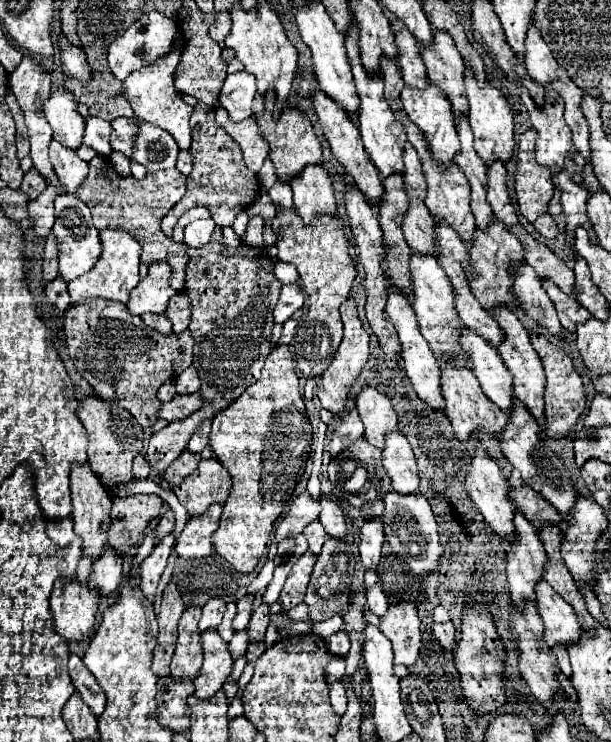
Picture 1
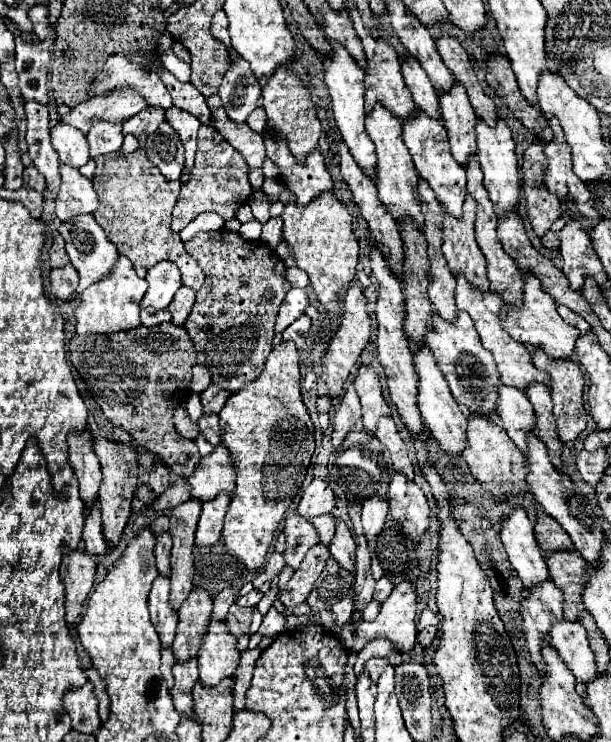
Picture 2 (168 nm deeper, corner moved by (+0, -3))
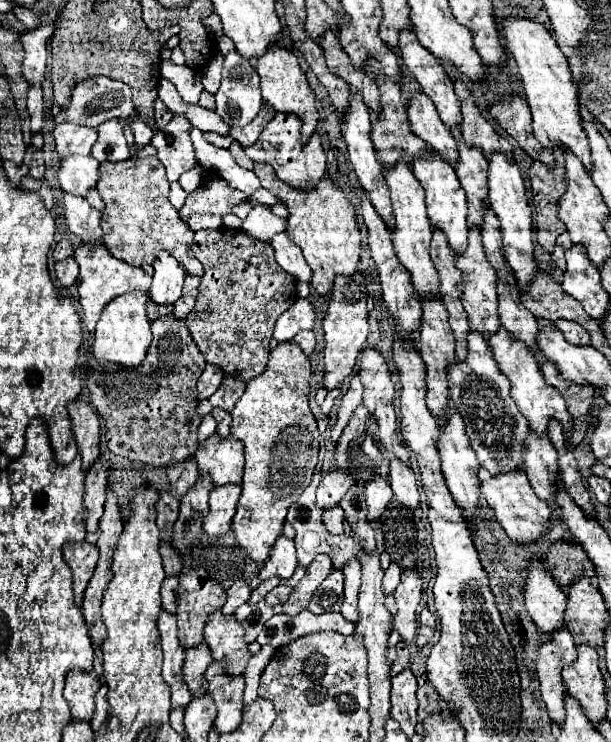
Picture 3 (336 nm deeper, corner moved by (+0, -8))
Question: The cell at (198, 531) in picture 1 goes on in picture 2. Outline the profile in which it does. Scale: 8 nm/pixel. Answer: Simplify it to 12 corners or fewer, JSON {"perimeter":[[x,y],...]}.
{"perimeter":[[228,493],[202,503],[196,539],[210,547],[220,539]]}

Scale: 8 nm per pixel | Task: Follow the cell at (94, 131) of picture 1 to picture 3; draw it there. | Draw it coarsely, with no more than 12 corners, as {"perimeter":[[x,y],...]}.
{"perimeter":[[114,118],[96,128],[92,156],[122,162],[130,156],[122,124]]}

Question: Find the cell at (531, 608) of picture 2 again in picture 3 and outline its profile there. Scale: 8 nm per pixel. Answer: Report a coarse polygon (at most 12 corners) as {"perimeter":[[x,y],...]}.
{"perimeter":[[568,628],[546,636],[538,650],[542,700],[562,726],[566,688],[560,674],[574,664]]}

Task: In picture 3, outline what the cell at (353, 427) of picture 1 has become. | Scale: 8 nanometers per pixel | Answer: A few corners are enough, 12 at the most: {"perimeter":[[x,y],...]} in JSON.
{"perimeter":[[360,378],[350,380],[342,398],[336,424],[332,442],[338,442],[352,412],[362,402]]}

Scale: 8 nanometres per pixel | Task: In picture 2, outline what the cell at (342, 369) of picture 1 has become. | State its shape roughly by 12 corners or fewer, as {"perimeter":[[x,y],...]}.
{"perimeter":[[362,289],[342,301],[336,335],[322,359],[318,395],[342,395],[372,323]]}

